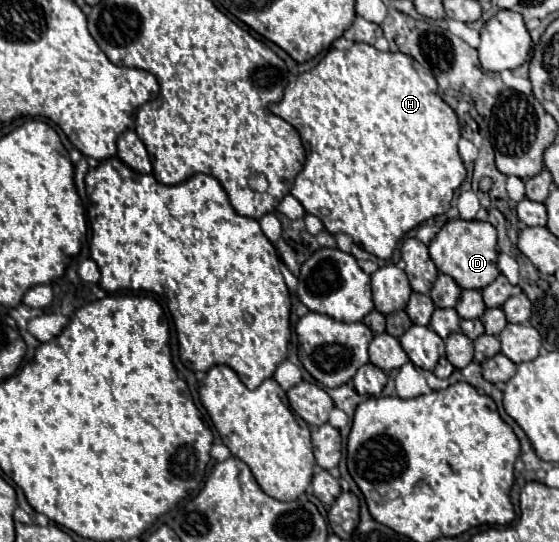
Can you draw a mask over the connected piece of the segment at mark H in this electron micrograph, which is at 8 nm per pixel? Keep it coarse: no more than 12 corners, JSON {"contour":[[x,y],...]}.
{"contour":[[332,48],[268,106],[290,190],[388,260],[466,178],[460,124],[402,52]]}

